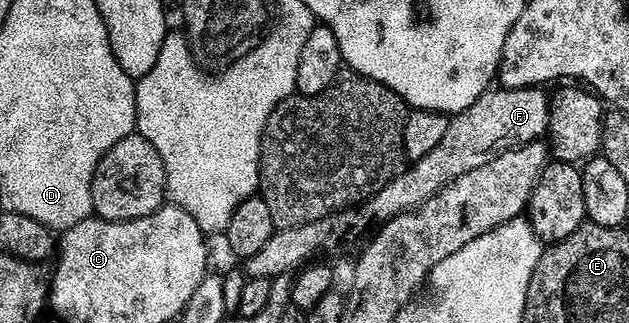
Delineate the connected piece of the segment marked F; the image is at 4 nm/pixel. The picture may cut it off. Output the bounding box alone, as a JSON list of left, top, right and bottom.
[246,88,553,281]

